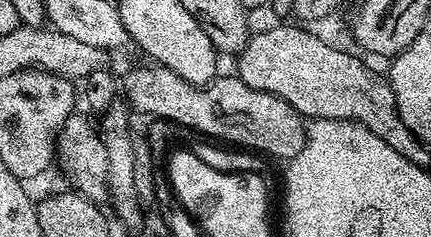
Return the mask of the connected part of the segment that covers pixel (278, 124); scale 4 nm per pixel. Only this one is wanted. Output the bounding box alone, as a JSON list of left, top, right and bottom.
[123,66,306,162]

